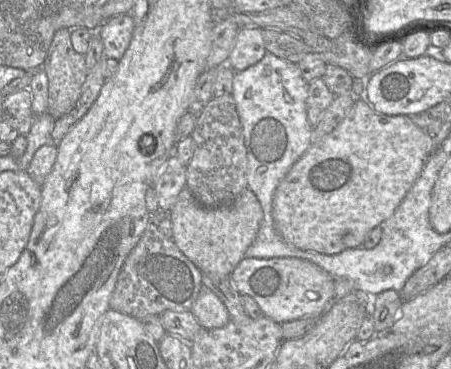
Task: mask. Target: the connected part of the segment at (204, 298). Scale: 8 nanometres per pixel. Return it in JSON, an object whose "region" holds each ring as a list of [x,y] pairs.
{"region":[[[204,286],[190,311],[204,329],[221,328],[230,321],[226,306],[212,291]]]}

